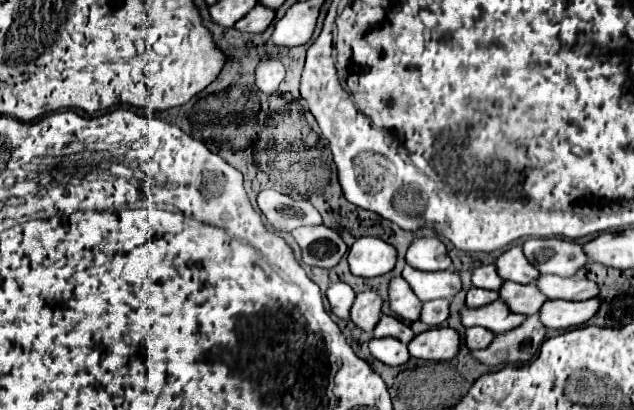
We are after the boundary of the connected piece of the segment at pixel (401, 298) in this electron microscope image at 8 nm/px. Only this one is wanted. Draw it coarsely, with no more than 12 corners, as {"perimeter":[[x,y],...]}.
{"perimeter":[[402,277],[388,283],[394,315],[406,321],[420,317],[420,299]]}

